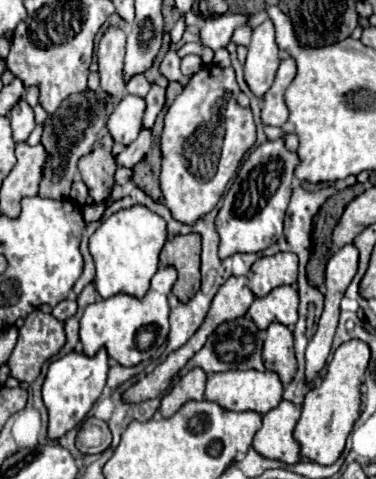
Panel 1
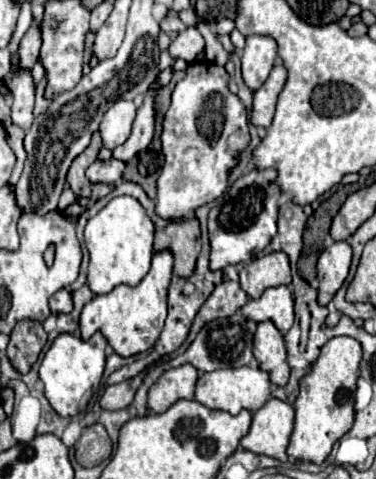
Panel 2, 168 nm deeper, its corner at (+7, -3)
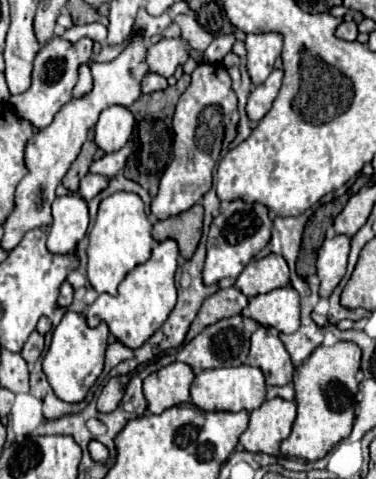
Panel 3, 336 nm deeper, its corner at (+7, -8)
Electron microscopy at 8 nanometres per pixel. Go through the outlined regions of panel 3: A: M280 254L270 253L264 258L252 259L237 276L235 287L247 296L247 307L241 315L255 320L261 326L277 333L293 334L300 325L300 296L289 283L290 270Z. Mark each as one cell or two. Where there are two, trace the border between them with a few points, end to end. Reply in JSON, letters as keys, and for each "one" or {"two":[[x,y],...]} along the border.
{"A":{"two":[[289,285],[277,287],[248,299]]}}

